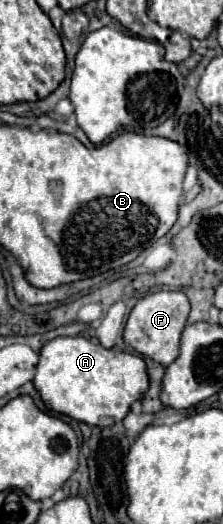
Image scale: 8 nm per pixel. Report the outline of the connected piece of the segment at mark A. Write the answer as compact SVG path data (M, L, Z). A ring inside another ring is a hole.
M60 336L42 346L40 362L34 376L34 388L38 390L46 408L56 414L70 416L88 426L112 426L130 412L130 404L134 400L142 398L148 388L148 374L144 360L136 354L114 354L112 350L102 348L96 340L88 340L84 336Z

